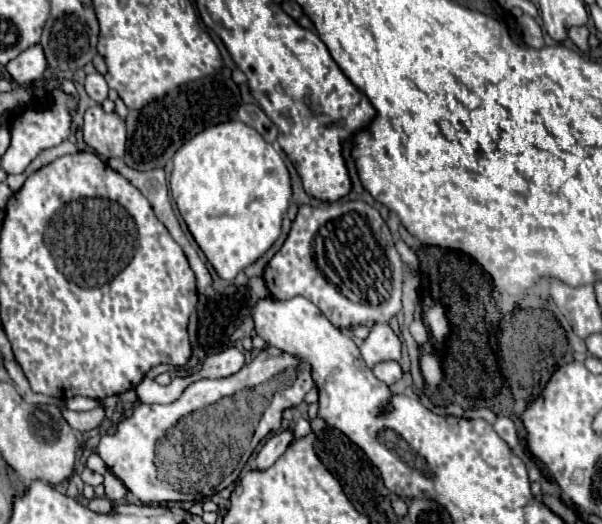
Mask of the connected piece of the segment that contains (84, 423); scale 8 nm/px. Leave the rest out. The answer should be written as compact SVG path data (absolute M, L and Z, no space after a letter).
M96 406L94 410L90 412L72 412L68 408L64 408L64 418L66 422L74 428L74 430L80 430L80 432L88 432L92 428L98 428L100 422L104 420L106 416L106 410L102 406Z

